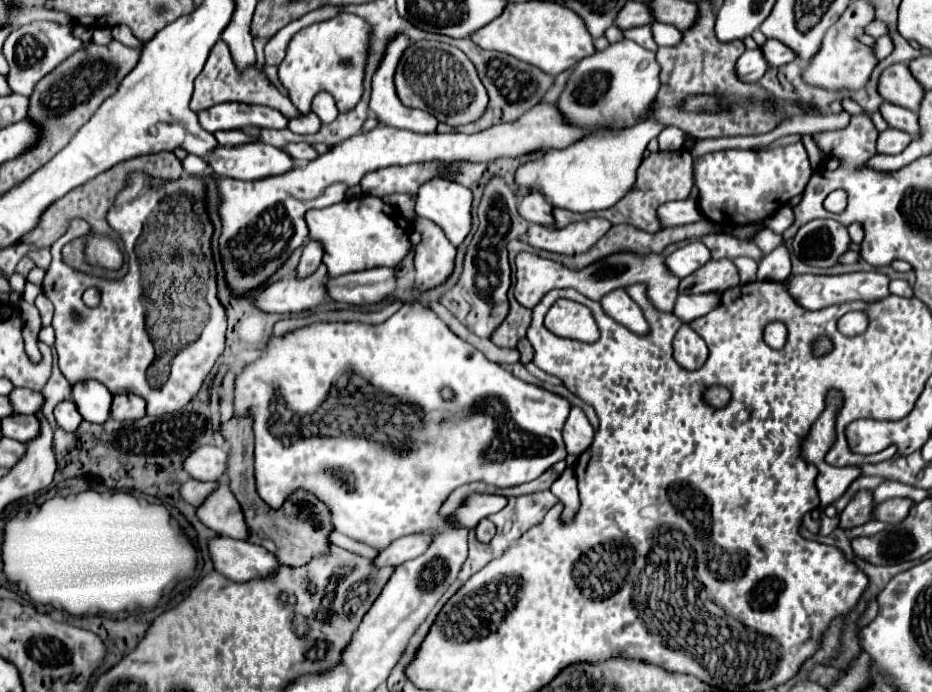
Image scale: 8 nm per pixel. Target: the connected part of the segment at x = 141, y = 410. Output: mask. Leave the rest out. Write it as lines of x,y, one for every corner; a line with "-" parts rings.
124,393
116,395
112,401
112,417
116,421
126,421
126,419
140,419
146,413
146,403
138,395

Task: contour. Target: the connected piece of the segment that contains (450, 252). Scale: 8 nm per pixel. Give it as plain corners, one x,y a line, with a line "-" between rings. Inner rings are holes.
418,217
412,227
422,235
420,243
414,249
416,287
428,289
448,279
454,269
456,247
452,247
452,243
446,239
444,231
436,227
436,223
430,223
424,217

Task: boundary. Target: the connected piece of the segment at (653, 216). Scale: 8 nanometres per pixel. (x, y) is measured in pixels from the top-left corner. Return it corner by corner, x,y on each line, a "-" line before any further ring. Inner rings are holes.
682,149
682,151
658,151
658,153
650,153
648,157
642,159
642,163
638,167
638,179
636,179
632,191
628,191
628,195
624,195
610,209
594,213
594,217
604,217
612,225
630,223
630,225
636,225
638,229
654,233
654,231
662,229
662,225
658,221
656,209
662,203
666,203
666,201
686,199
690,195
692,185
694,185
692,159
690,159
690,153
686,149

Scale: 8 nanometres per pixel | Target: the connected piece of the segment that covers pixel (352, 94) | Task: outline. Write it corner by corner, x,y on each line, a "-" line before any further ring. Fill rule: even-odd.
340,13
334,19
300,29
288,43
286,59
278,65
278,79
286,87
290,101
300,113
310,111
310,103
318,91
334,95
338,111
354,109
364,93
364,69
370,47
370,23
354,13
-
342,61
350,61
346,67

